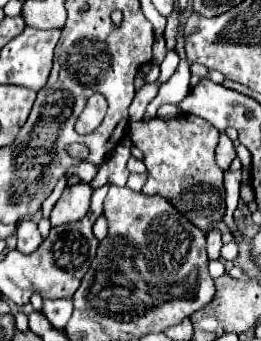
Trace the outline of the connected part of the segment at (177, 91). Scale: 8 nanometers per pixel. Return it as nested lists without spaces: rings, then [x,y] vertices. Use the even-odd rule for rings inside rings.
[[[180,22],[178,26],[178,36],[176,36],[176,52],[180,56],[180,66],[174,72],[174,76],[160,86],[158,96],[156,96],[147,106],[143,120],[156,117],[157,108],[162,104],[178,104],[180,100],[186,98],[188,90],[190,90],[190,64],[186,60],[184,54],[184,22]]]

